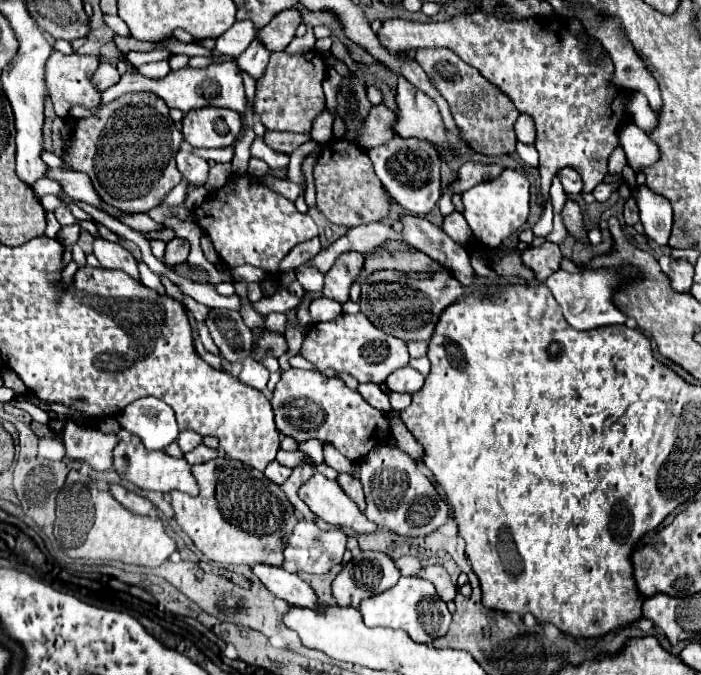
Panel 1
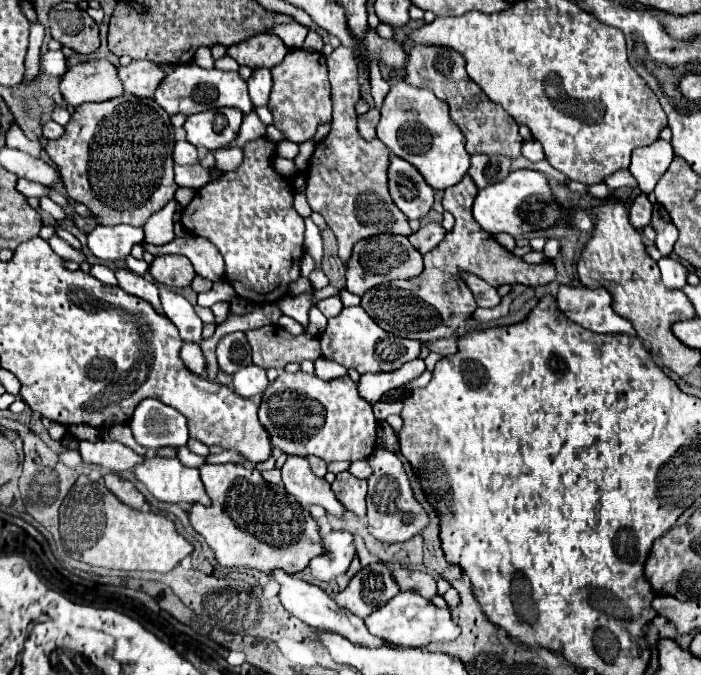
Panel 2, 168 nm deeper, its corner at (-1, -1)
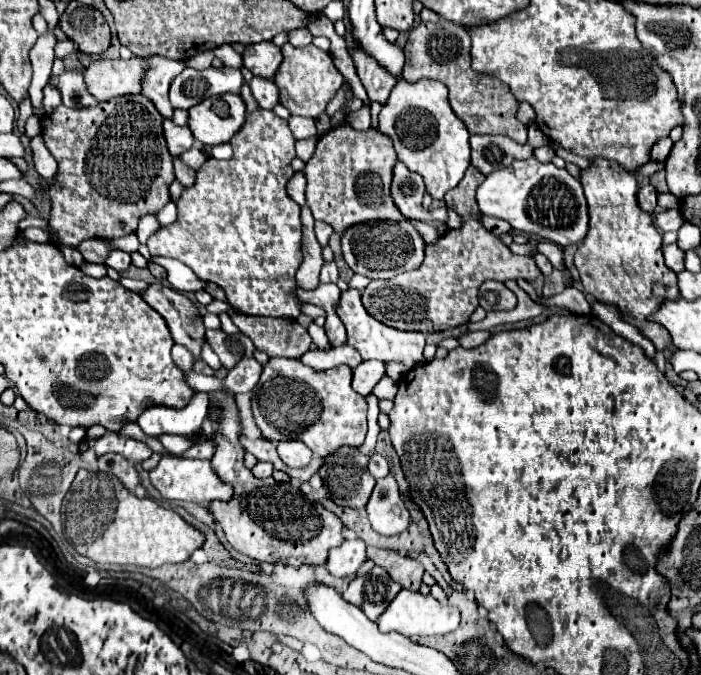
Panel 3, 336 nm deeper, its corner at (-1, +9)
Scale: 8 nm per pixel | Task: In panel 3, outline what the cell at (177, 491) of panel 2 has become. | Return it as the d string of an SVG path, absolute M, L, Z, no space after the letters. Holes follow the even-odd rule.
M165 454L161 456L159 464L153 470L149 470L149 480L165 500L189 500L197 504L207 504L211 500L229 500L233 496L233 490L227 484L223 484L211 470L209 460L191 460L175 454Z

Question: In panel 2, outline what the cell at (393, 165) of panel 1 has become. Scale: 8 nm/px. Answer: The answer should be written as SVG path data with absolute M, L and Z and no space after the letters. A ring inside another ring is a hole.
M391 156L389 164L389 192L397 208L409 218L425 216L433 206L433 188L421 180L421 174L409 162Z

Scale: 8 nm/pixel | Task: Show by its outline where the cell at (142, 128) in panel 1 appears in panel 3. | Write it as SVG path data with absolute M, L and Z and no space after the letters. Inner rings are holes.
M143 94L113 98L85 110L59 106L43 118L45 146L59 164L57 186L51 188L49 226L59 234L61 244L75 248L87 238L121 238L137 230L137 222L143 214L157 214L171 200L169 184L175 180L173 156L167 150L161 122L163 116Z

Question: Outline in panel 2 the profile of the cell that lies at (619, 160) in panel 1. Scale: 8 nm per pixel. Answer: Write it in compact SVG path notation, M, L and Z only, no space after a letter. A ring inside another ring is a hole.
M629 170L615 172L613 176L605 178L603 182L607 184L607 188L609 188L609 190L617 190L617 188L621 188L621 186L631 186L631 188L637 188L637 180L633 178L633 174L631 174Z

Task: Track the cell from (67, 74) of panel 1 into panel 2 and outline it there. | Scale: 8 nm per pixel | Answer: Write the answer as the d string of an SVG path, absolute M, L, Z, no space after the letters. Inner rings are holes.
M89 60L69 68L61 78L61 94L71 106L83 102L105 102L121 96L123 84L117 68L107 60Z

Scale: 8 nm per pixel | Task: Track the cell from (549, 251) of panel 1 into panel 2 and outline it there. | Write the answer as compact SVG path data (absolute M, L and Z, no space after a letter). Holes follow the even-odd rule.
M465 176L461 184L455 184L453 188L445 190L443 208L453 214L455 226L451 232L445 234L437 248L425 254L425 270L421 276L411 280L385 282L363 294L361 306L365 308L365 312L369 312L369 316L373 316L373 320L377 320L377 324L381 324L381 328L385 328L385 332L393 332L401 338L415 338L419 342L435 342L439 338L453 336L459 326L463 326L465 320L469 320L475 312L473 294L461 278L461 272L475 274L485 282L493 284L495 288L499 286L499 282L501 286L523 284L535 288L541 284L549 284L555 278L555 268L551 262L533 266L527 264L513 252L499 246L495 238L477 224L471 214L471 206L477 192L479 190L469 176Z

